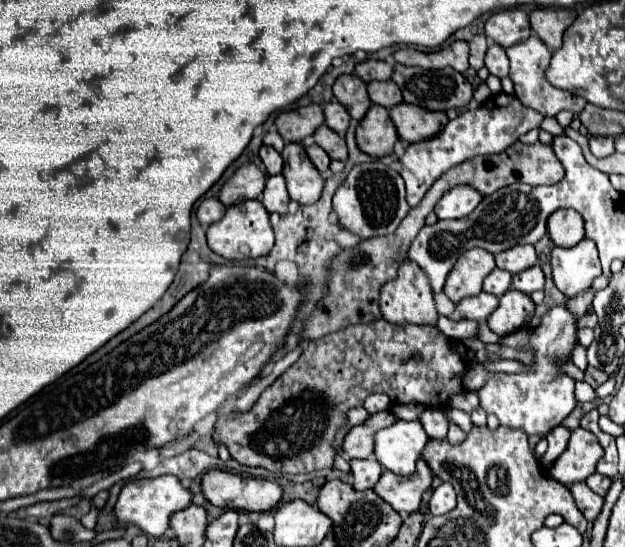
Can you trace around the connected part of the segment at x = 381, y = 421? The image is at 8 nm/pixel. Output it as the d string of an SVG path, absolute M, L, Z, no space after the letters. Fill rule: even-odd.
M379 411L379 413L371 415L365 423L355 425L347 433L347 437L343 441L343 451L353 459L371 459L373 457L373 435L379 429L393 425L395 421L397 421L397 417L391 411Z

